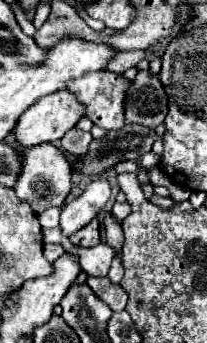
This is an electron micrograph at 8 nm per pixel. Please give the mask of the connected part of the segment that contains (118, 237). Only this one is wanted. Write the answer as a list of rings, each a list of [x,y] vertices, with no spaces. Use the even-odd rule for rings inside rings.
[[[110,213],[106,215],[104,223],[106,223],[106,243],[108,243],[108,245],[112,245],[116,251],[120,251],[120,247],[122,247],[122,241],[124,241],[120,223],[116,223],[116,221],[112,219],[112,215],[110,215]]]

